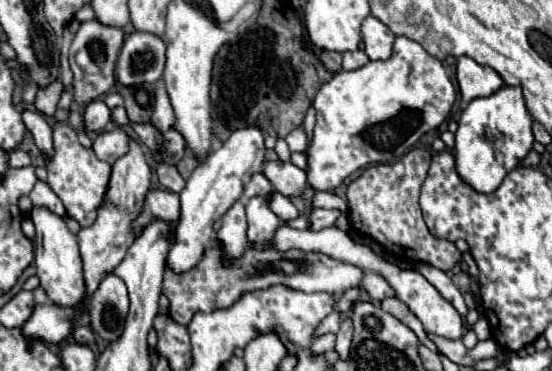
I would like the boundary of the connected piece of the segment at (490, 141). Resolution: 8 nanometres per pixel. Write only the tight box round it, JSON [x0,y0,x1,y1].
[455,85,535,193]

